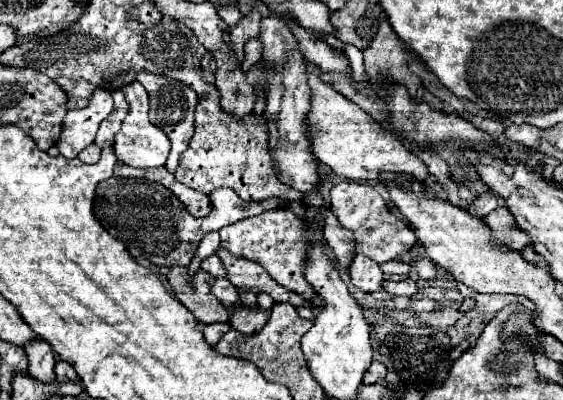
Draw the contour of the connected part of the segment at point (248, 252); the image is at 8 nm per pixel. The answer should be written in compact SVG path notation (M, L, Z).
M276 209L276 211L266 211L256 217L248 217L244 221L238 221L234 225L222 227L220 229L220 245L228 251L232 251L238 257L252 259L260 263L274 281L278 281L282 287L296 291L298 295L304 295L304 299L314 299L316 293L312 293L312 287L304 283L304 255L306 255L306 245L304 245L304 229L302 221L288 209Z

